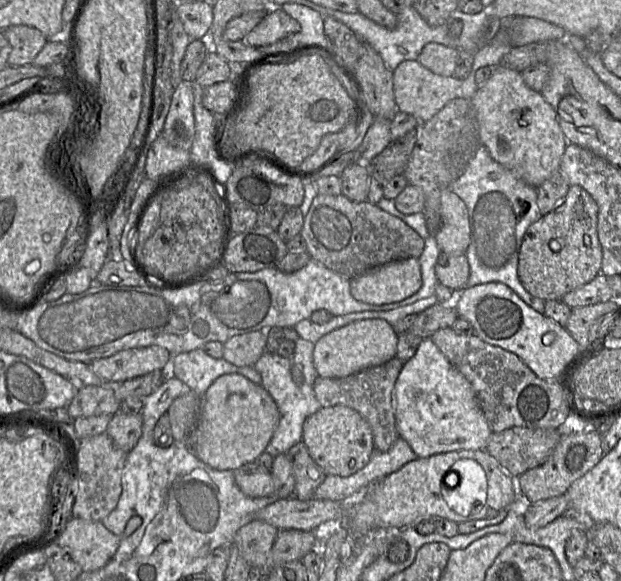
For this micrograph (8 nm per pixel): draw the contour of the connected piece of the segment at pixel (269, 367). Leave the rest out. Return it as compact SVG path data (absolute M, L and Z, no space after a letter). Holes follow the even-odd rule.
M300 337L295 342L295 350L291 357L283 358L277 353L264 353L253 366L261 375L262 386L275 400L280 413L276 431L265 449L273 458L280 454L286 454L292 446L302 441L302 430L305 420L322 407L316 399L313 390L314 381L318 376L313 364L314 346L315 344ZM295 365L299 365L299 369L303 373L302 384L295 384L292 379L291 368Z

